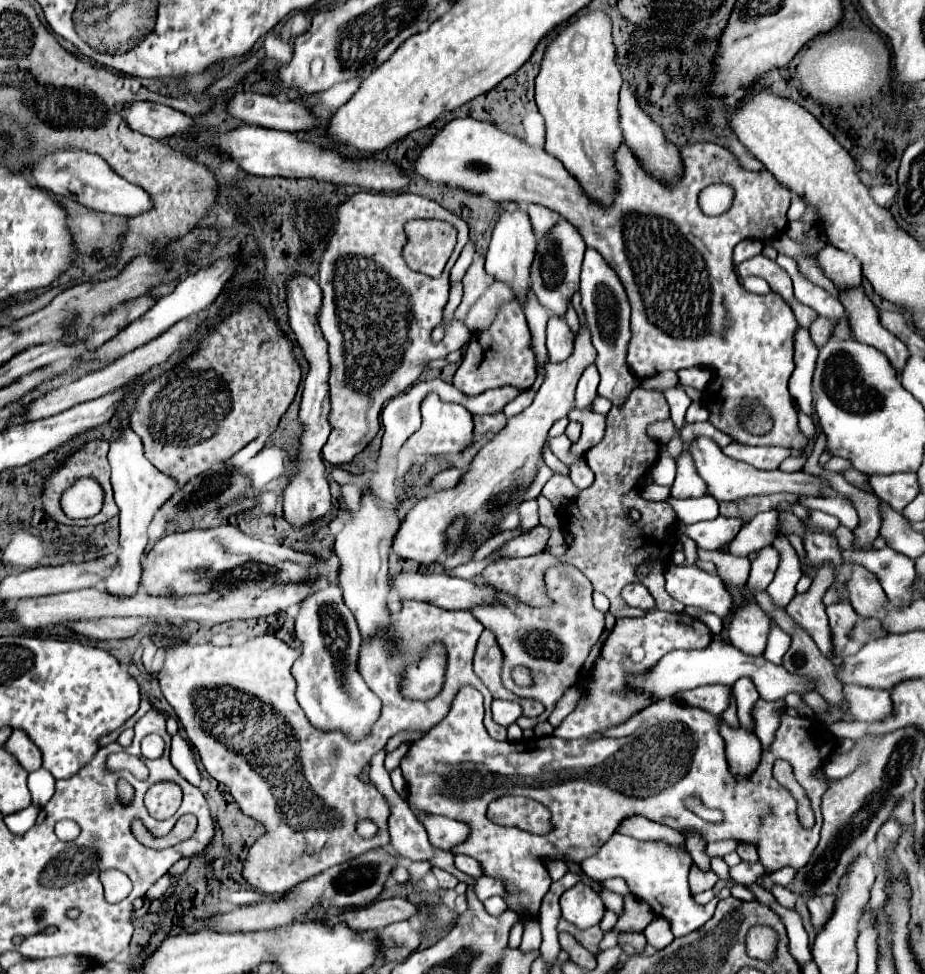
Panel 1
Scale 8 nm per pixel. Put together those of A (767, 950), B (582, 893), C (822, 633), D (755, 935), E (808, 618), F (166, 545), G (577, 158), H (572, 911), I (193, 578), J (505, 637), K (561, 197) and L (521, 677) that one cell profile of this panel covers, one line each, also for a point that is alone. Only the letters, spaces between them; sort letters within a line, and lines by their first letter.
A D
B H
C E
F I
G
J
K
L

